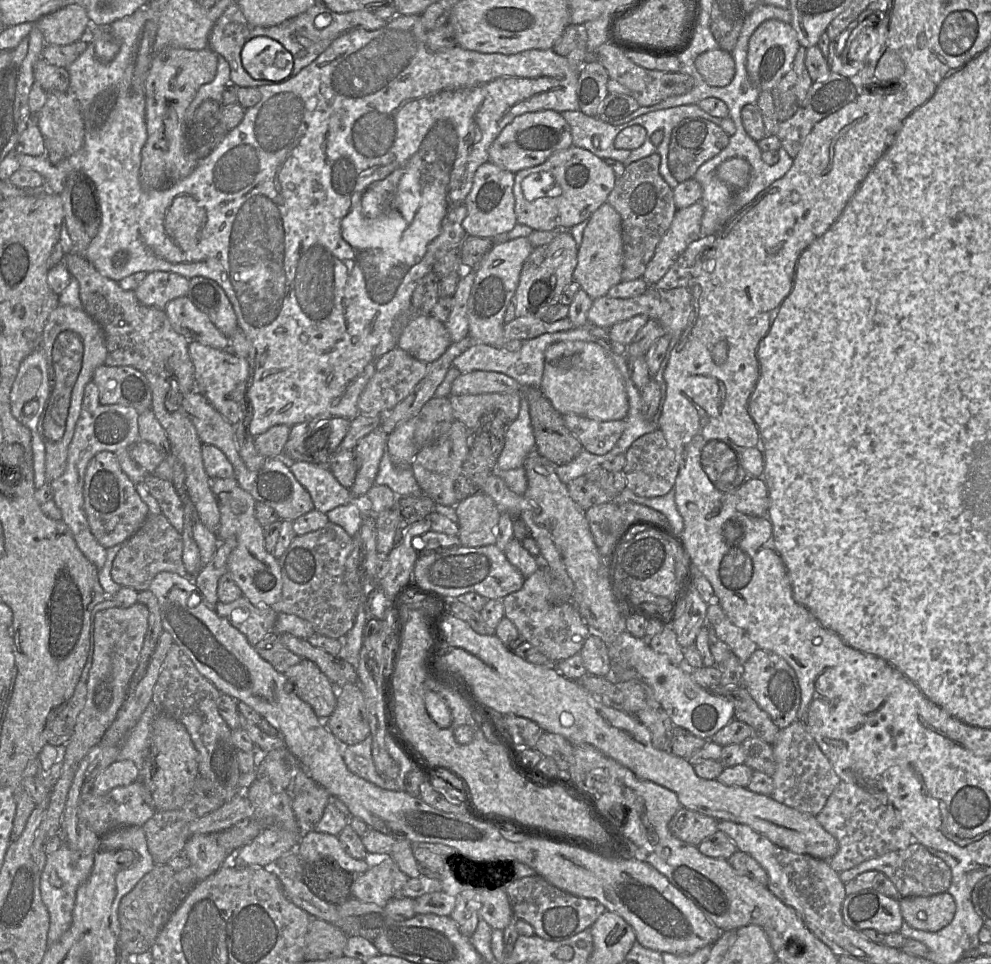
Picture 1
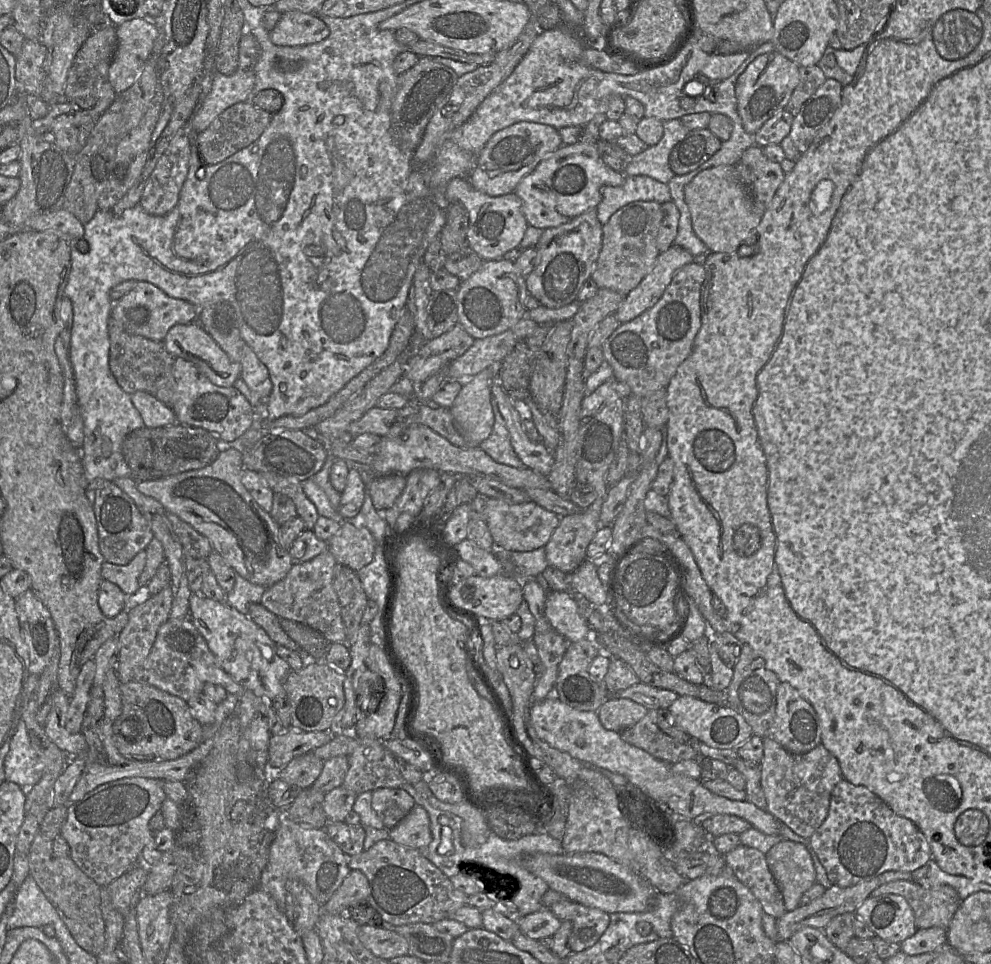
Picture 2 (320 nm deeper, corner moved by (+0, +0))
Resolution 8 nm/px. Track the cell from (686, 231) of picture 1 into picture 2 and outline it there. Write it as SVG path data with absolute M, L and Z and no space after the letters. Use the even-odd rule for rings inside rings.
M675 244L660 253L652 270L625 296L615 312L618 322L620 324L629 322L653 307L663 295L674 274L681 267L694 262L694 258L689 251Z

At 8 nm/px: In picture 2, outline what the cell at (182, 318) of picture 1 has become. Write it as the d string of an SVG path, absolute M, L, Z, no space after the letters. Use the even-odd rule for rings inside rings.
M199 323L174 325L168 331L164 343L174 358L181 357L193 363L202 374L217 386L232 387L235 381L240 378L240 364L233 361Z

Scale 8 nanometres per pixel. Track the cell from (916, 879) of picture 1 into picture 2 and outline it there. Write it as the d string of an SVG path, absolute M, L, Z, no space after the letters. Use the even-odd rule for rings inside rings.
M887 871L869 881L860 882L854 886L845 888L833 884L830 888L826 889L821 897L809 902L808 904L800 905L792 911L787 911L783 916L778 918L776 920L777 939L778 941L789 941L791 936L803 927L824 929L826 925L837 915L843 913L854 914L857 908L867 898L871 897L872 891L879 886L898 880L911 881L911 873Z

